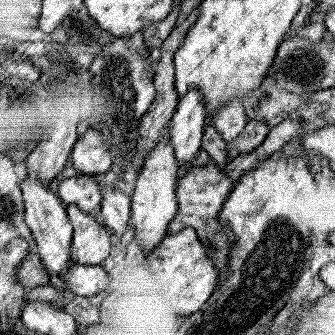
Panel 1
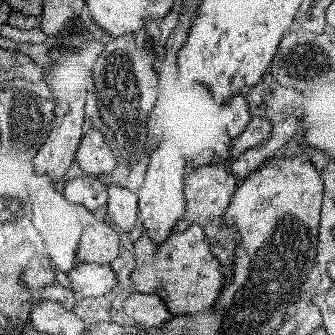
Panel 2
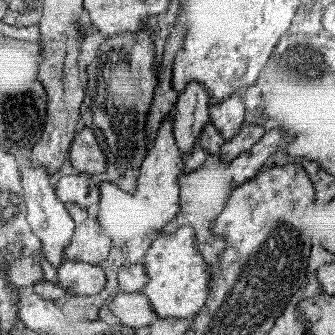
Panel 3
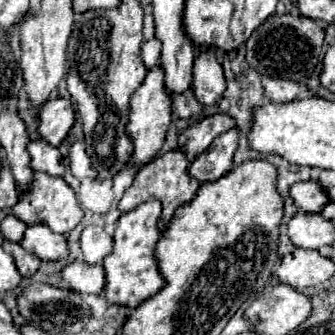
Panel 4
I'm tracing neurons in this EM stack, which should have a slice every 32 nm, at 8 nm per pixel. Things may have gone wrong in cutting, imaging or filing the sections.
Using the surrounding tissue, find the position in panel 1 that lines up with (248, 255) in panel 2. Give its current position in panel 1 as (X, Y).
(240, 259)

